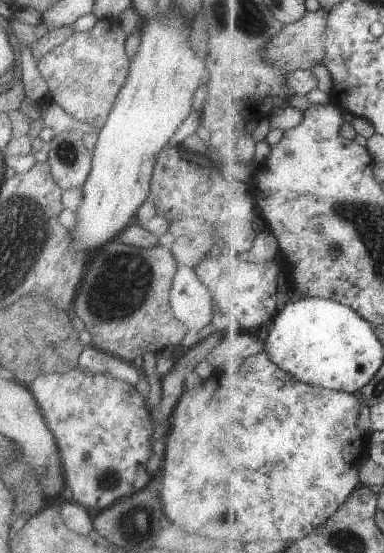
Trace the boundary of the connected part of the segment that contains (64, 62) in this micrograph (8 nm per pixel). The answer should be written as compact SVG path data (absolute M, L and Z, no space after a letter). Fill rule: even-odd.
M101 17L89 30L71 33L37 62L41 78L48 85L44 102L58 105L81 124L81 131L97 134L107 120L116 94L125 84L130 62L124 52L125 38L118 21Z

